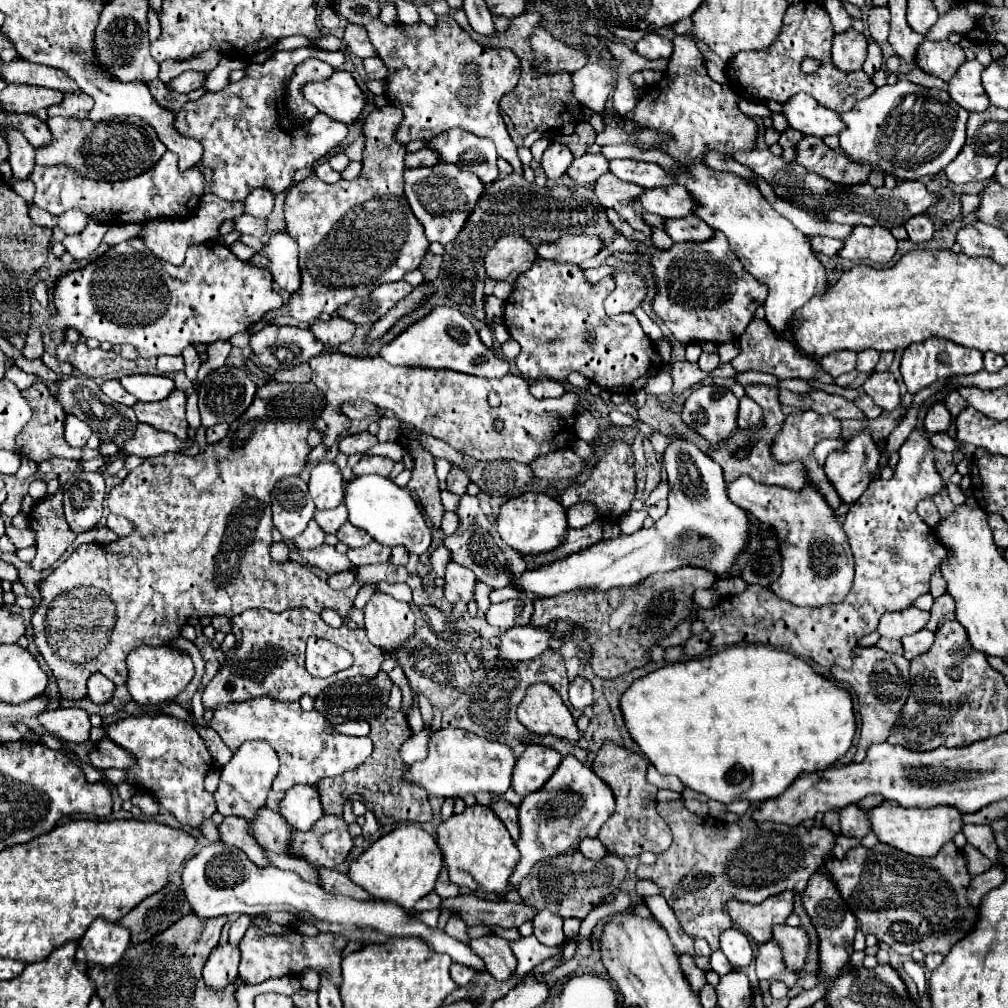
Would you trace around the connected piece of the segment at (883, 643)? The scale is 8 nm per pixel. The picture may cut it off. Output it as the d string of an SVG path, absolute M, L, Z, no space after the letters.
M880 637L880 641L876 643L876 647L888 651L888 653L896 653L902 655L902 643L898 639L888 639L888 637Z

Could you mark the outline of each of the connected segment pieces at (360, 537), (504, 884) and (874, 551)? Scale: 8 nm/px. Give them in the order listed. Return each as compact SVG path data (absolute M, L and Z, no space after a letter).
M344 523L344 525L340 527L340 531L336 533L336 537L338 537L342 543L346 543L348 547L364 547L364 545L368 545L368 543L372 541L372 537L368 537L368 533L364 533L362 529L356 529L356 527L350 525L350 523Z
M472 805L460 815L452 815L438 825L438 845L444 853L444 863L450 881L470 891L488 891L504 897L510 887L510 877L518 863L518 849L504 823L490 807Z
M924 429L912 431L910 437L904 441L904 445L898 451L900 461L894 471L894 477L890 481L874 479L866 493L850 507L846 521L844 521L844 531L850 541L850 549L854 553L856 561L856 575L854 575L854 585L846 599L836 605L826 605L826 607L794 607L788 605L786 601L780 601L778 597L772 597L772 593L766 587L750 585L746 591L740 595L730 595L722 599L716 607L712 609L698 609L694 615L696 619L704 621L706 629L712 633L710 645L716 647L726 647L726 645L738 645L738 643L756 643L756 645L768 645L768 647L788 647L790 651L798 653L798 657L812 659L824 667L840 665L844 669L852 667L852 649L858 645L860 637L876 631L878 621L884 613L900 611L910 607L916 597L922 593L928 593L928 583L932 573L940 567L940 561L944 559L946 549L934 541L932 529L918 517L916 513L916 503L932 497L938 493L944 483L934 467L934 447L928 441L928 435Z

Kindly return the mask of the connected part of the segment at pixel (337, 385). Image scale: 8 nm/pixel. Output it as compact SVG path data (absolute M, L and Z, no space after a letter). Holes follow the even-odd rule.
M320 353L312 357L310 369L312 383L326 397L326 407L312 425L312 429L322 433L322 445L326 445L326 449L330 449L350 427L350 419L338 413L340 403L348 399L366 399L378 407L386 407L394 411L396 419L446 441L456 451L462 451L478 461L512 459L530 465L540 455L566 449L574 439L578 395L574 391L566 391L558 399L534 399L528 391L528 381L522 375L486 379L450 369L394 367L382 357L358 359L342 353ZM490 391L496 391L502 399L500 407L496 409L488 405ZM498 417L504 421L502 433L498 433L492 425L492 421Z

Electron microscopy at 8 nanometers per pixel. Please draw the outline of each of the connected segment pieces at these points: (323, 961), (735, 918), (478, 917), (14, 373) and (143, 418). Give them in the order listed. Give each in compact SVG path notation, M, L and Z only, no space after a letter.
M254 917L246 935L240 941L242 961L240 961L240 977L250 983L262 983L272 977L296 977L302 975L306 969L314 969L318 975L326 975L332 985L340 989L342 985L342 951L346 947L346 939L330 933L322 933L318 937L308 937L296 931L290 931L284 925L276 925L268 919Z
M792 891L768 897L760 905L744 905L738 901L728 901L724 905L736 929L748 933L756 943L766 943L772 937L772 927L784 923L792 913Z
M474 893L458 895L456 899L444 899L440 903L440 909L448 909L452 915L460 917L466 927L478 927L478 925L498 925L498 927L520 927L524 921L530 921L534 917L532 907L522 907L510 901L484 901L478 899Z
M14 365L6 369L6 377L8 377L10 381L14 381L14 385L16 385L20 391L22 391L22 389L28 389L28 387L36 381L36 375L24 373L22 369L16 369Z
M174 389L160 403L136 403L132 409L140 423L152 425L160 431L168 431L176 435L180 441L188 441L188 421L184 417L186 409L184 391Z

